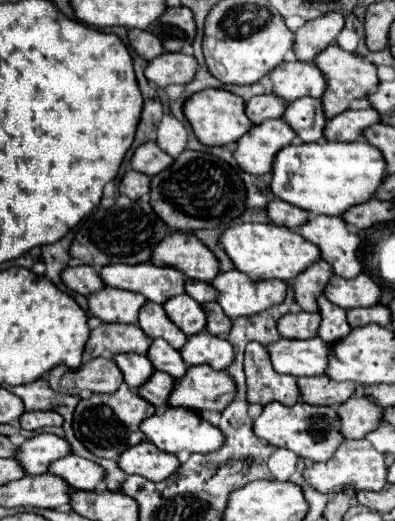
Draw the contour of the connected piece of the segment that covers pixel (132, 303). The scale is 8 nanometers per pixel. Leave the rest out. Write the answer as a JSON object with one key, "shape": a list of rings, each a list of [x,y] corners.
{"shape":[[[104,286],[88,296],[88,312],[102,322],[138,324],[138,310],[144,302],[142,296]]]}

